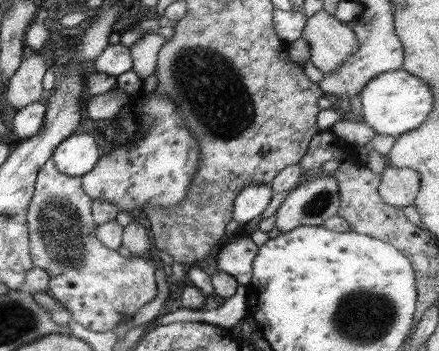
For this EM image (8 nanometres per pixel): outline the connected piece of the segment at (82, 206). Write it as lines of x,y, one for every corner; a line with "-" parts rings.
52,157
40,168
36,173
36,181
34,181
33,196
31,197
28,209
25,215
27,235
29,241
29,255
33,267
42,269
49,277
48,294
61,304
64,309
69,313
72,321
78,323
83,328
90,331
97,331
98,333
104,333
110,331
112,327
116,326
117,323
122,320
131,319
136,310
140,309
143,305
151,302
157,293
156,282
154,282
154,265
151,260
144,260
139,257
120,257
117,251
110,251
110,249
102,246
102,243
95,237
95,229
97,227
96,222
93,220
91,214
91,197
87,196
82,191
81,178
79,177
68,177
63,173
60,173
55,168
55,163
52,161

